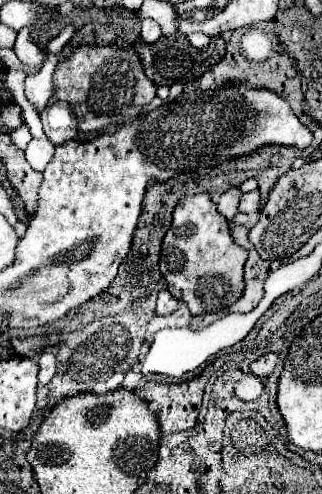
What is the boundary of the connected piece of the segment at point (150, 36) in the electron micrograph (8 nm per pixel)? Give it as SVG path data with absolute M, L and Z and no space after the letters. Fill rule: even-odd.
M143 22L143 26L141 26L141 38L145 40L145 42L155 42L157 38L161 36L161 28L159 28L159 24L157 22Z

